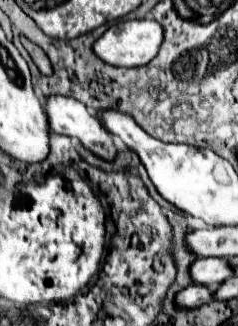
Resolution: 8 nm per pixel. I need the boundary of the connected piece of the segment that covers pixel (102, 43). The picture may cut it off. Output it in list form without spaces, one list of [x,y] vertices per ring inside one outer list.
[[[155,19],[119,21],[93,43],[93,51],[109,65],[139,67],[157,55],[161,41],[163,29]]]

